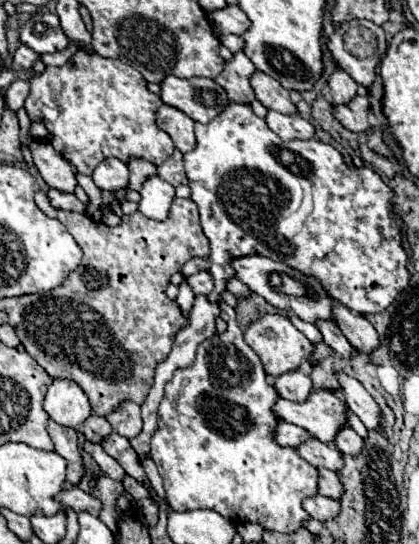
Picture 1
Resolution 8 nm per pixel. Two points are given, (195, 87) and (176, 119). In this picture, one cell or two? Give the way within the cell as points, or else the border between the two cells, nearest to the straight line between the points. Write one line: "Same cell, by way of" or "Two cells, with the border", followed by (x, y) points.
Two cells, with the border (163, 103), (183, 110), (192, 120), (195, 120), (195, 123)

